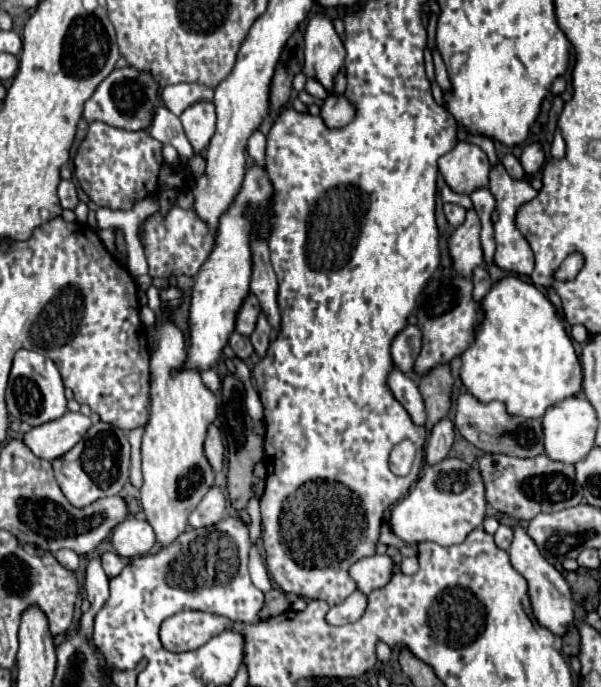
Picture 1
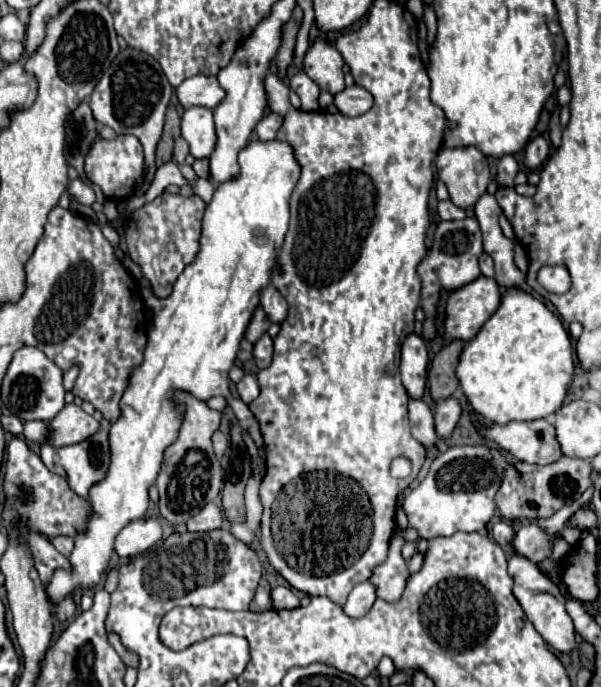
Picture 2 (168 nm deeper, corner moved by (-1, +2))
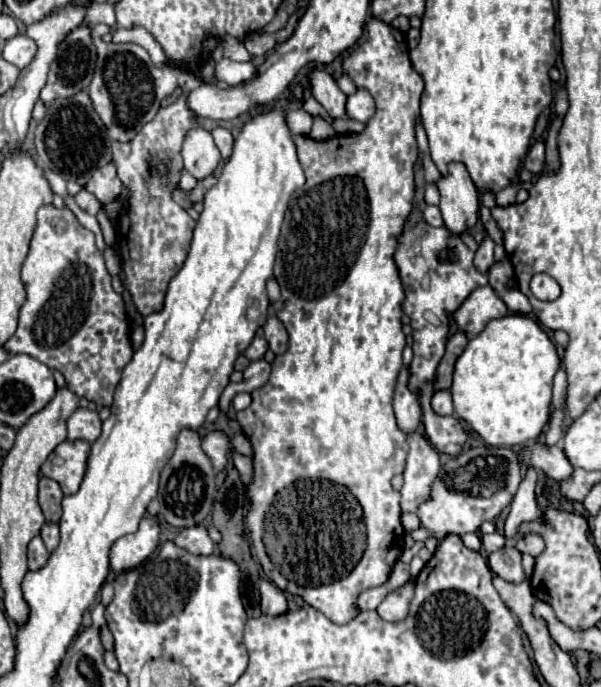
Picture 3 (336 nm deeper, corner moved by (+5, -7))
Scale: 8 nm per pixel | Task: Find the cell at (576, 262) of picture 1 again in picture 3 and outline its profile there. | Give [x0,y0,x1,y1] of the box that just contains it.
[531,273,559,301]

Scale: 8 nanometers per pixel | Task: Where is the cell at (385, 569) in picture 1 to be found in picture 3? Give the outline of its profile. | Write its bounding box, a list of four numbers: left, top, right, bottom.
[377,581,415,623]

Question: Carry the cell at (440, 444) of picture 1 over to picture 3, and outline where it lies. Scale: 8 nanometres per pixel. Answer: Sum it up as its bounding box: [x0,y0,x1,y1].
[431,389,453,415]

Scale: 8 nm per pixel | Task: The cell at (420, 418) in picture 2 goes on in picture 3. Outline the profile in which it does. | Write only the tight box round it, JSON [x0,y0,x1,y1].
[401,431,441,513]

